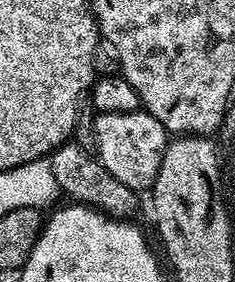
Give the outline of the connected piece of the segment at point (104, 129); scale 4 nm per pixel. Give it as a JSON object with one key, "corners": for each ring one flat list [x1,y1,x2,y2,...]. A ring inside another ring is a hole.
{"corners":[[141,108,131,112,97,114,93,118,95,153,101,159,103,168,107,168,107,172,111,172,119,184,127,184,127,188,138,192,148,191,159,172,159,164,167,145,165,133,167,127,159,124,155,116,145,113]]}

